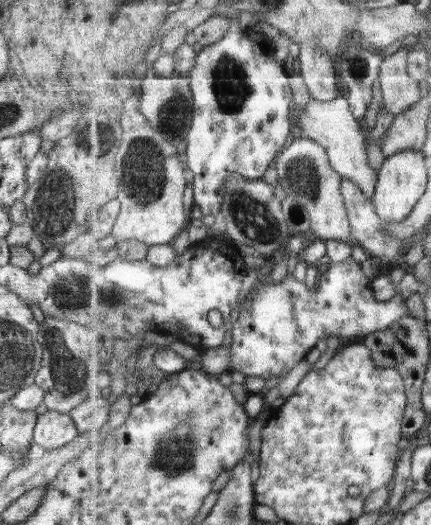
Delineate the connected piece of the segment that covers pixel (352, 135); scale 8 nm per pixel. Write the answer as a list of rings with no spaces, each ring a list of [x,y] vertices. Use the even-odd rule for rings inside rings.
[[[341,96],[334,101],[320,101],[311,98],[305,105],[300,120],[301,136],[313,138],[321,142],[329,150],[333,165],[345,178],[351,178],[359,188],[363,189],[370,199],[377,194],[380,171],[371,165],[369,159],[369,142],[365,131],[365,125],[354,113],[349,97]]]

